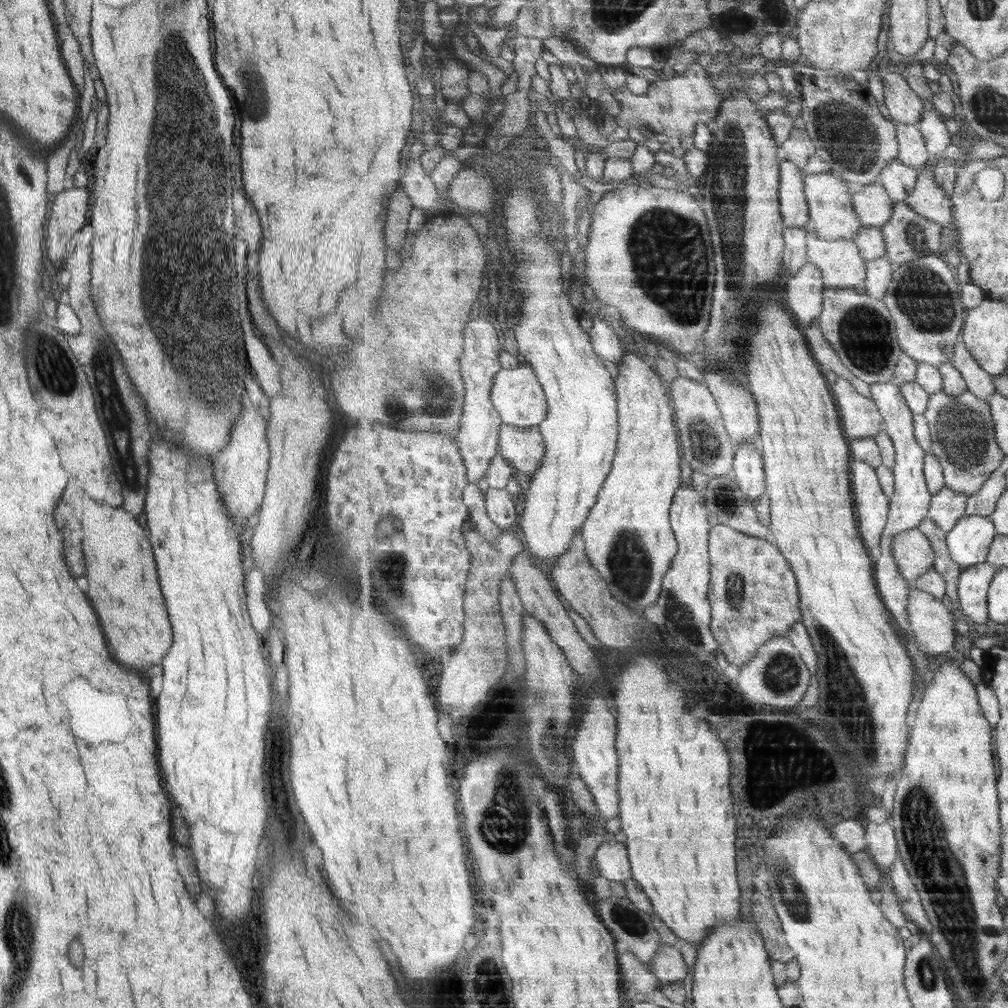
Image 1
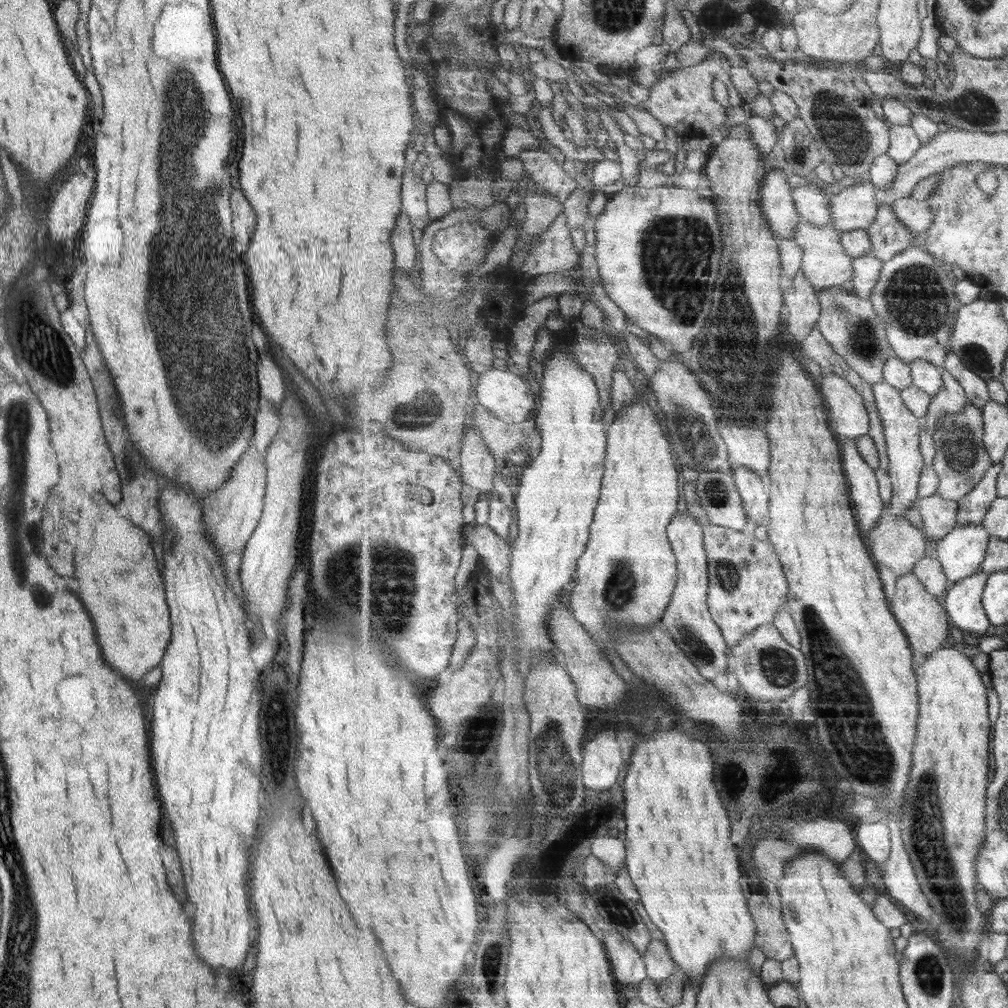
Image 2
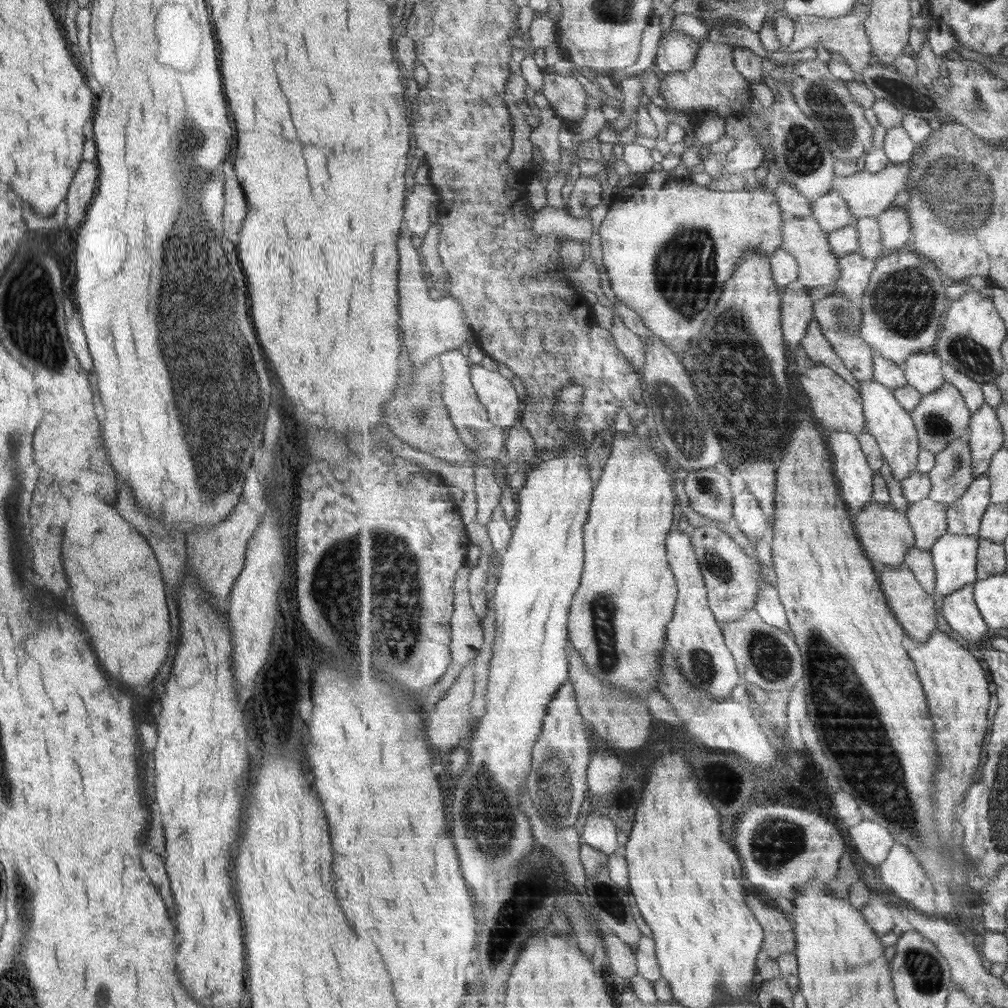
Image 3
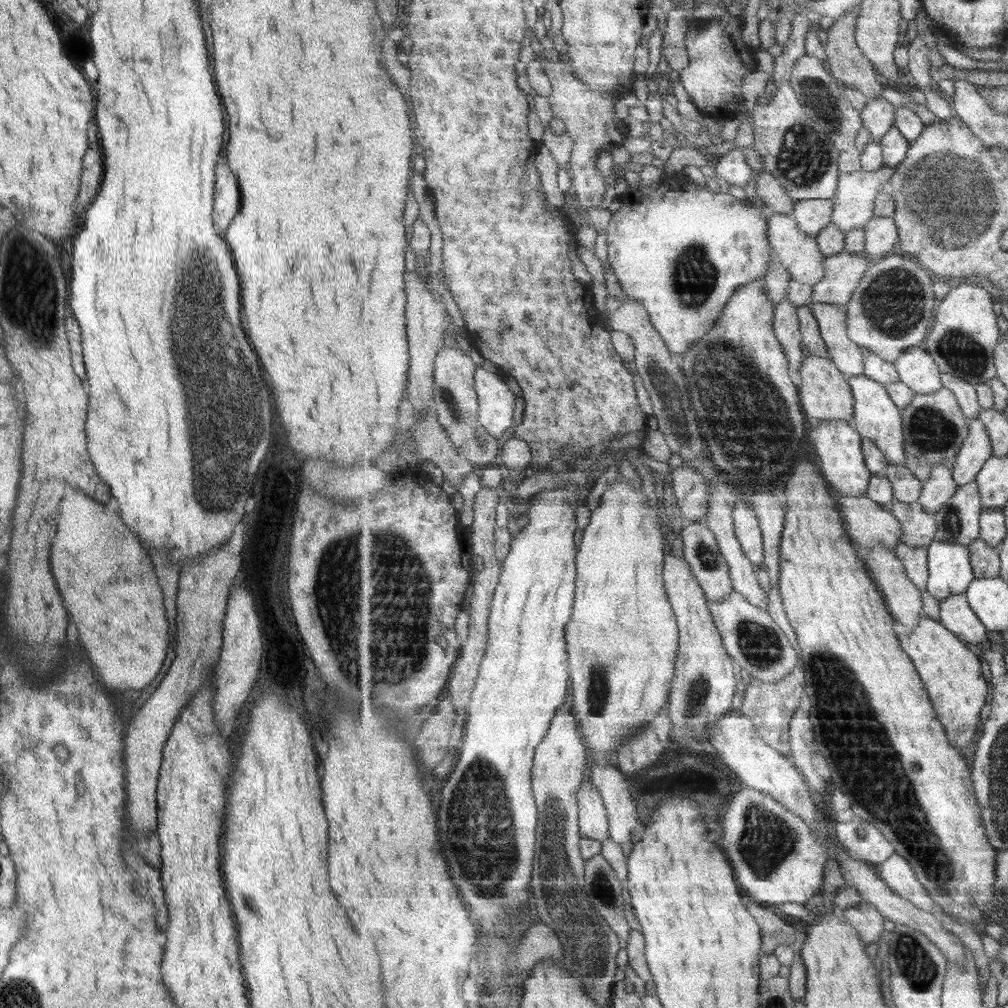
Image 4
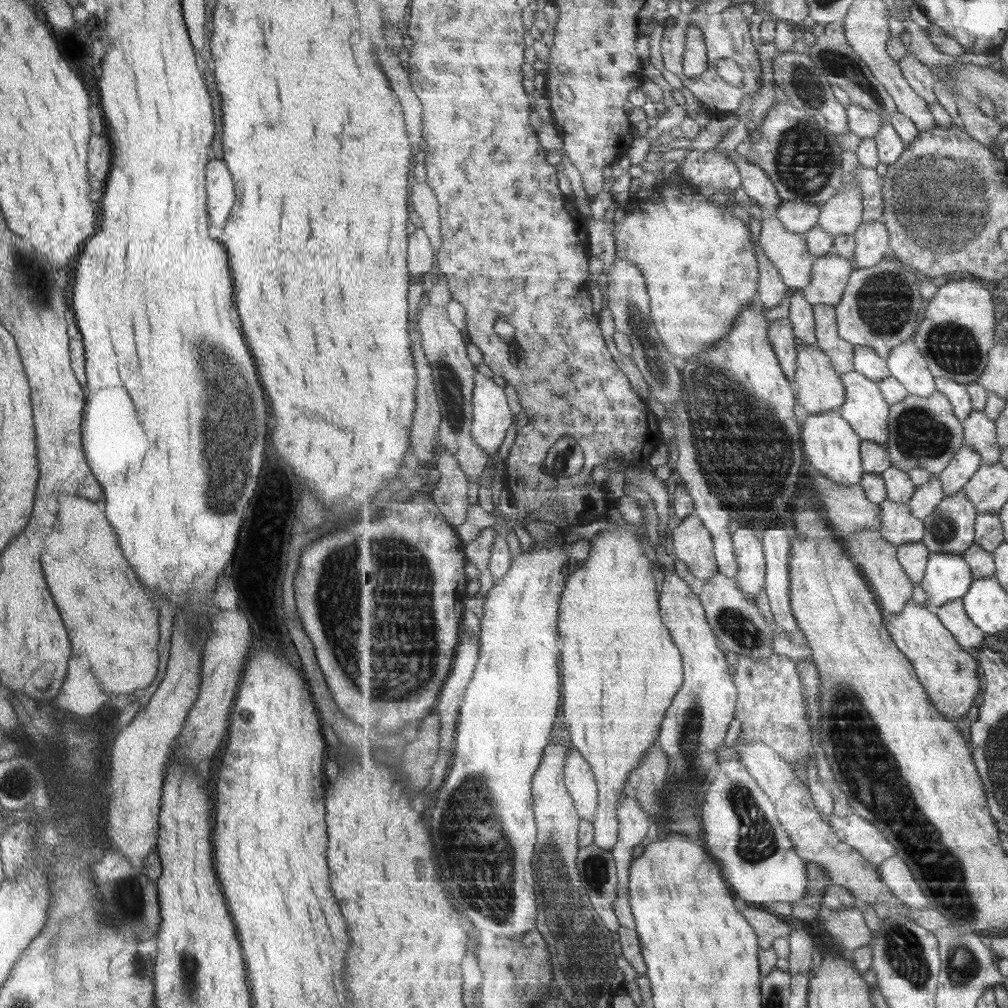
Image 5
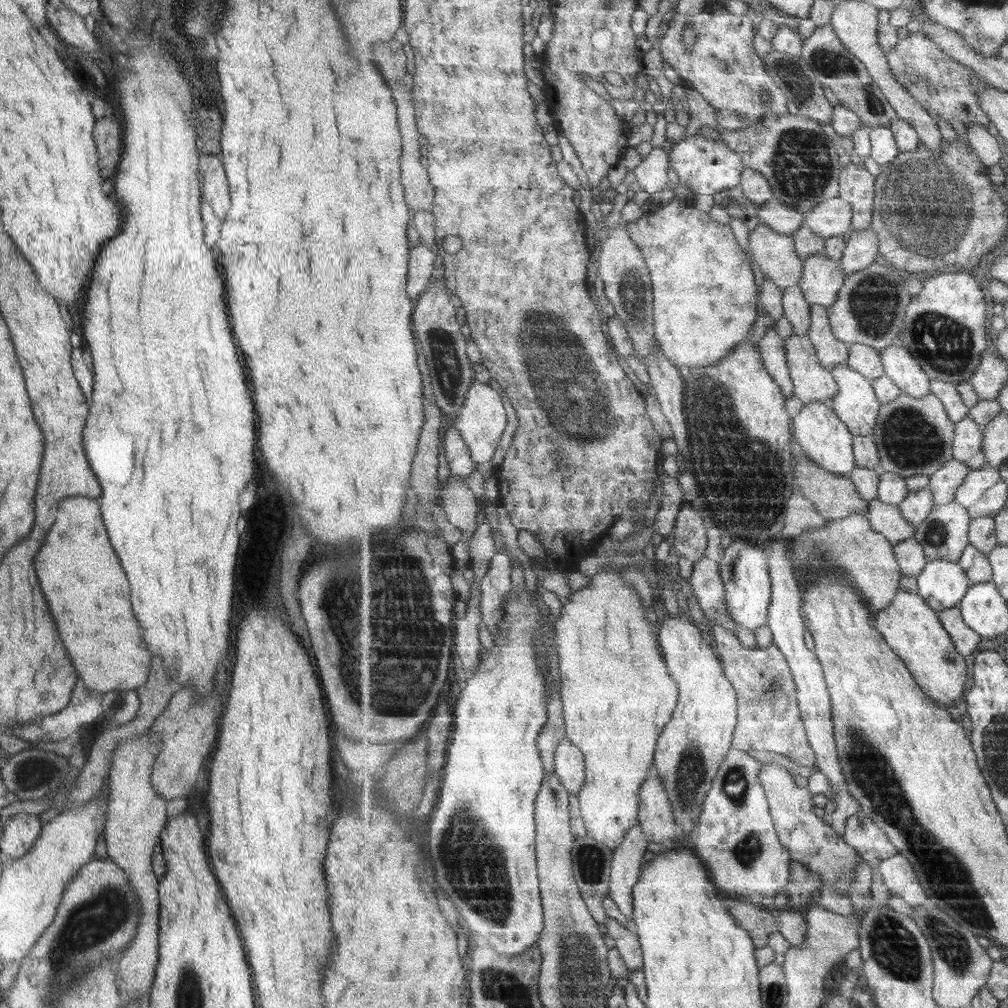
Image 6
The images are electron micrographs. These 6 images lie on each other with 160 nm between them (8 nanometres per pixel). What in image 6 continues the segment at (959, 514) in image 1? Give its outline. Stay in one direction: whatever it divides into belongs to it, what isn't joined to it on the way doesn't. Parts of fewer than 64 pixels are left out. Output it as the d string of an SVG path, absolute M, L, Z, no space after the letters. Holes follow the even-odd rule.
M878 498L869 501L869 504L870 523L876 531L884 534L893 546L916 533L916 527L902 515L899 505L887 504Z

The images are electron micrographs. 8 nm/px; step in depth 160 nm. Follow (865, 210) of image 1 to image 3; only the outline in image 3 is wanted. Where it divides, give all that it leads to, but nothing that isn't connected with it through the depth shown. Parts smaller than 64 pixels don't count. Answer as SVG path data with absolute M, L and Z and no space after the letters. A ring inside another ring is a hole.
M835 189L812 201L812 209L813 216L827 233L855 225L858 221L845 197Z

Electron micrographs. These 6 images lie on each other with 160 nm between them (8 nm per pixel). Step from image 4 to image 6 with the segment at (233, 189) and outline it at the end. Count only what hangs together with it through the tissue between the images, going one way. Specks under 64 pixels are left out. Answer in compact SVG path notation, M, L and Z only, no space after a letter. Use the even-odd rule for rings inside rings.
M210 158L208 165L201 174L200 196L213 211L213 214L223 220L230 207L228 182L219 158Z

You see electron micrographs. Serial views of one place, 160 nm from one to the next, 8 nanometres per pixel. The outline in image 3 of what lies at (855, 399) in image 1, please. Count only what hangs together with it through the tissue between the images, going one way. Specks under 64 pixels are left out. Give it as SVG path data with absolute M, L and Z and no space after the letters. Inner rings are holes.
M815 364L807 371L801 371L800 384L809 400L813 416L829 432L852 433L855 436L866 432L867 421L864 413L862 394L850 382L847 382L837 371L830 367Z

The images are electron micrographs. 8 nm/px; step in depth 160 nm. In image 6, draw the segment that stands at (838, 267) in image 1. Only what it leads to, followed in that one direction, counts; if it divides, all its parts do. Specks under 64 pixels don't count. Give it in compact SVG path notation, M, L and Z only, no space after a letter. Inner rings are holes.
M762 222L749 231L749 247L761 272L777 286L786 289L800 284L804 260L797 254L793 236L781 234Z

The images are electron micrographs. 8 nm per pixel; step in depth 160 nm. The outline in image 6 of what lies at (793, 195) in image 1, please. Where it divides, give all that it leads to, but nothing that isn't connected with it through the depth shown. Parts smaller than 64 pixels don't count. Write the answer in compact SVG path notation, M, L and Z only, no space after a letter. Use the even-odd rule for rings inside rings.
M675 197L666 207L660 207L654 213L644 213L636 221L628 223L627 228L650 267L654 285L656 341L671 363L682 370L681 366L715 366L733 353L737 344L751 338L753 324L759 318L757 282L749 256L739 246L731 226L719 224L709 212L693 207L689 199L683 206Z

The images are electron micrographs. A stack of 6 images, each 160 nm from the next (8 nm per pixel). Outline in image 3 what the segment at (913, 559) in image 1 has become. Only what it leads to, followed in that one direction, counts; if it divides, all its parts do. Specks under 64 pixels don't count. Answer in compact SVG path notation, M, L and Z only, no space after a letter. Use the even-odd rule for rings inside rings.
M873 497L870 503L859 514L853 516L860 541L870 560L876 560L885 565L902 565L906 561L908 550L916 546L914 527L908 516L897 512L890 506L877 502Z

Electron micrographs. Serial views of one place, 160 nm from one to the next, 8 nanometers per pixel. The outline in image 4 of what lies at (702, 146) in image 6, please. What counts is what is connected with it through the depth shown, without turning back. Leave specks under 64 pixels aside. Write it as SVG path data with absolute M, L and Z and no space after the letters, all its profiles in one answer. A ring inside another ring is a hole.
M733 148L717 160L717 172L731 185L745 187L754 176L754 170L747 162L741 148Z

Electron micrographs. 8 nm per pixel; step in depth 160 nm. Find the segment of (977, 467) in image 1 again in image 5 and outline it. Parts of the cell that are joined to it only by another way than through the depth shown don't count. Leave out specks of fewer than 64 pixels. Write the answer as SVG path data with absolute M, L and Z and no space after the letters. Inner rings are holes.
M932 474L929 482L922 484L916 489L914 497L909 502L913 516L924 521L938 509L946 495L940 476Z

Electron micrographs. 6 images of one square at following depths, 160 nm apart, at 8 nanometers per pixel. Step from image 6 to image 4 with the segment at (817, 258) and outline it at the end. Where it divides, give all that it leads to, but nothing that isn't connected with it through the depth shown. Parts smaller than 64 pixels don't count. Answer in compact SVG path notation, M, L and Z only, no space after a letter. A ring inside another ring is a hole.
M847 252L824 257L823 262L826 273L823 280L813 286L812 303L835 304L846 308L872 262L864 255Z

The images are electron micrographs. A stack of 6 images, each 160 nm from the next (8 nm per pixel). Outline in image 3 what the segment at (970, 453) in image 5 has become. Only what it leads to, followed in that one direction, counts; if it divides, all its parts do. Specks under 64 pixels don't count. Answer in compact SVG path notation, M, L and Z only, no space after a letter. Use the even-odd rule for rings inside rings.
M987 403L972 415L969 428L969 445L977 478L988 472L995 453L1004 447L1005 432L996 409Z

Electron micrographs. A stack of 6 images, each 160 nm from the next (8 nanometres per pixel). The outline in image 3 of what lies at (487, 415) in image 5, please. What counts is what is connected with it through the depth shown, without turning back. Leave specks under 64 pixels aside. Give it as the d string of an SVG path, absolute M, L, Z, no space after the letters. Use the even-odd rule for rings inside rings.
M472 364L472 382L495 426L511 429L521 420L521 400L515 386L501 372Z

